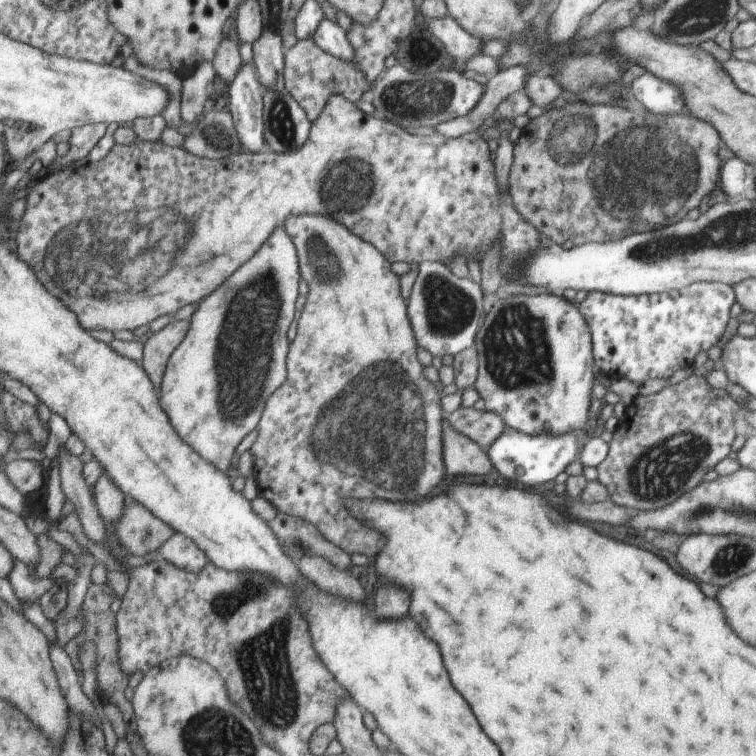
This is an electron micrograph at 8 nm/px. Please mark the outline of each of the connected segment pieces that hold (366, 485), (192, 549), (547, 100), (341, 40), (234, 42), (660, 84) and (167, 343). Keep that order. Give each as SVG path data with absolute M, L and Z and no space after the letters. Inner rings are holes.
M301 214L289 217L283 226L292 235L293 242L296 243L300 253L300 269L303 272L303 278L309 284L309 294L307 294L309 298L307 298L307 306L305 306L301 320L299 320L299 338L295 338L295 342L290 346L288 380L269 398L264 416L258 425L258 437L250 449L256 472L257 488L259 495L272 503L277 508L277 512L303 518L303 520L317 526L326 541L333 543L336 550L341 549L348 555L363 554L363 556L371 558L379 550L379 536L381 534L369 530L365 524L361 524L359 520L349 516L341 498L359 498L359 500L383 498L383 500L393 500L393 502L397 500L413 502L417 498L427 498L431 494L437 494L437 490L441 490L441 486L445 486L445 478L450 478L450 476L449 472L445 470L444 463L444 423L447 413L445 406L441 406L441 390L437 390L437 386L434 386L429 378L425 378L425 366L421 365L421 354L417 354L416 335L411 334L412 328L409 328L409 322L407 322L408 314L405 314L405 302L399 294L397 276L391 274L387 259L381 256L380 251L372 243L353 236L352 231L349 231L343 223L329 214Z
M179 532L169 539L158 552L161 557L189 572L201 572L210 562L208 556L200 546L197 546L193 538Z
M530 74L523 84L523 91L527 94L527 100L533 106L543 110L557 102L560 102L561 94L566 90L563 83L555 77L539 77Z
M325 18L321 22L320 29L317 30L313 40L317 43L317 46L337 58L343 58L345 62L353 62L353 58L355 58L355 52L353 52L351 44L345 36L345 31L329 18Z
M234 32L231 33L225 42L221 42L220 52L217 53L212 62L217 71L217 76L229 87L235 82L241 68L243 68L243 58L241 58L239 46L240 41Z
M647 72L641 74L638 78L631 79L630 92L639 102L639 104L643 104L643 108L646 110L652 110L654 114L662 114L662 115L672 115L685 113L685 98L683 98L683 94L681 94L681 90L677 88L677 86L673 86L673 84L669 84L669 82L665 82L665 80L661 80L661 78L657 78L657 76L653 76L653 74Z
M173 321L160 331L154 332L144 344L142 365L158 389L163 384L165 370L172 354L189 334L189 328L191 328L190 321Z

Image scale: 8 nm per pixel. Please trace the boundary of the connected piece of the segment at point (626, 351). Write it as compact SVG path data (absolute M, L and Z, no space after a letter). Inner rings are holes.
M695 282L692 285L683 287L682 289L668 290L661 294L642 294L639 296L625 296L625 295L612 295L609 293L599 291L587 292L585 299L577 304L578 310L580 310L583 318L586 320L586 324L589 328L589 332L592 334L592 346L595 360L595 367L609 378L623 377L633 384L640 385L645 378L653 378L653 380L666 379L679 368L689 367L691 360L699 354L699 352L705 352L709 350L713 344L717 344L717 340L721 338L721 334L725 332L725 326L727 326L727 320L729 320L729 310L733 306L736 298L733 298L732 286L726 285L722 282Z

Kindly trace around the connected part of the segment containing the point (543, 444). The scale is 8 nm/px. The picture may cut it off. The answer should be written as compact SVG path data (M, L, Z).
M505 429L489 444L486 453L490 463L497 472L513 482L527 484L527 480L537 480L535 484L543 484L547 478L553 478L557 474L557 458L559 458L559 470L563 470L571 460L573 460L573 450L571 450L571 440L575 432L563 434L523 434L514 429Z

